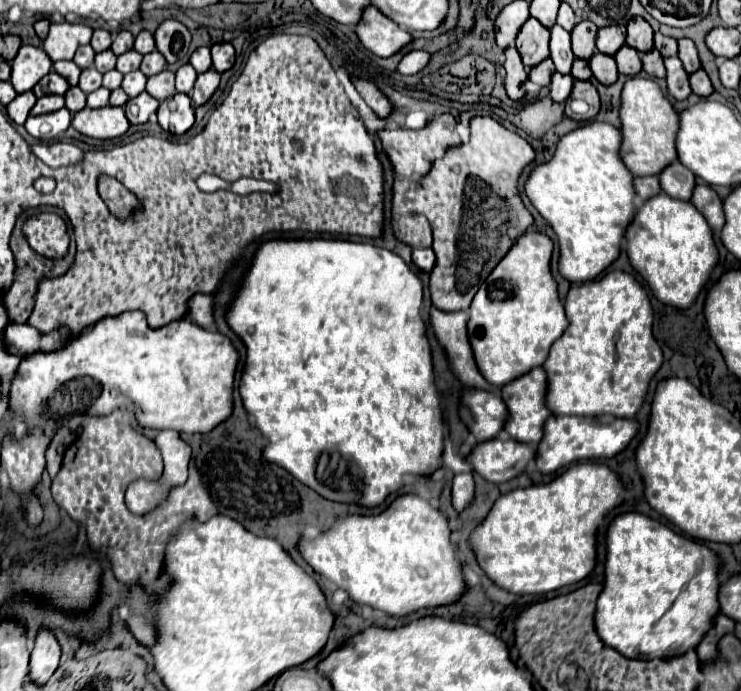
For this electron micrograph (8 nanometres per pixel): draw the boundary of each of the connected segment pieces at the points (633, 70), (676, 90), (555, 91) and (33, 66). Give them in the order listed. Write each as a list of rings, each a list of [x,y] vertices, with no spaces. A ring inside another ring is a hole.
[[[622,46],[616,56],[614,56],[616,64],[618,64],[618,70],[620,74],[626,74],[626,76],[636,76],[642,72],[642,60],[640,60],[640,54],[638,50],[630,48],[630,46]]]
[[[672,56],[672,58],[664,58],[664,64],[666,64],[666,70],[668,70],[668,92],[670,96],[674,96],[676,100],[684,100],[692,94],[692,88],[690,88],[690,82],[688,82],[688,72],[684,70],[680,58]]]
[[[556,72],[552,76],[552,84],[550,84],[550,96],[552,96],[552,100],[566,102],[568,96],[570,96],[570,92],[572,92],[572,86],[574,86],[574,78],[570,74],[564,76],[564,74]]]
[[[22,46],[18,56],[12,60],[12,86],[18,94],[32,90],[42,76],[52,70],[52,60],[44,54],[42,48]]]

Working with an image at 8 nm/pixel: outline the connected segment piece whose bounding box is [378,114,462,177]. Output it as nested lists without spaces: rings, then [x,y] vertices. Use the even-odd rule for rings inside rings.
[[[438,114],[426,128],[422,130],[382,130],[378,132],[382,144],[384,144],[384,150],[390,158],[390,162],[394,162],[394,169],[397,170],[397,174],[402,174],[402,171],[407,174],[421,174],[424,177],[430,168],[432,168],[432,162],[436,162],[438,158],[442,158],[446,154],[448,148],[452,146],[460,146],[460,136],[456,132],[456,120],[452,114]]]

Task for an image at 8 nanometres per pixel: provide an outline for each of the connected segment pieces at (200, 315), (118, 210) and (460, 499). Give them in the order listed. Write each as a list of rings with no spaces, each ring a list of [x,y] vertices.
[[[196,294],[190,300],[190,312],[188,312],[188,320],[208,328],[208,330],[216,330],[216,320],[214,320],[214,298],[210,294]]]
[[[100,176],[98,192],[106,202],[108,210],[118,218],[130,218],[134,210],[140,210],[140,200],[110,176]]]
[[[456,474],[452,482],[452,504],[458,512],[474,502],[474,478],[466,474]]]

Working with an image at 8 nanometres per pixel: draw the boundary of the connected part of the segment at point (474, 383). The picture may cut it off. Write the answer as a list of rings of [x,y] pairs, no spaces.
[[[432,308],[432,328],[438,342],[446,348],[454,374],[472,388],[490,390],[500,394],[500,386],[492,386],[480,370],[476,370],[476,360],[472,358],[472,346],[468,346],[468,312],[442,312]]]

